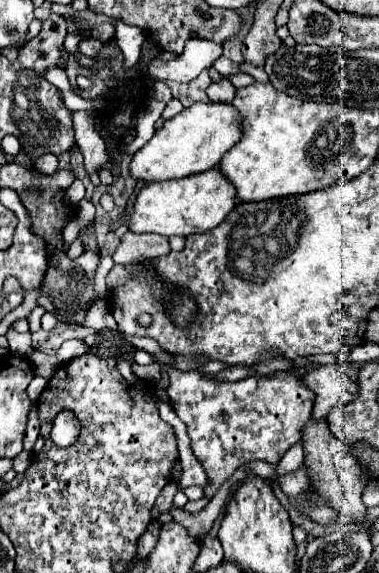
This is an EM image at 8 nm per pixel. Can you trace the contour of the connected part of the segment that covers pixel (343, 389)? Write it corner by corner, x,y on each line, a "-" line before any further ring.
326,364
308,370
302,376
302,384
314,392
314,418
328,418
336,404
352,402
358,392
358,384
348,380
336,364

